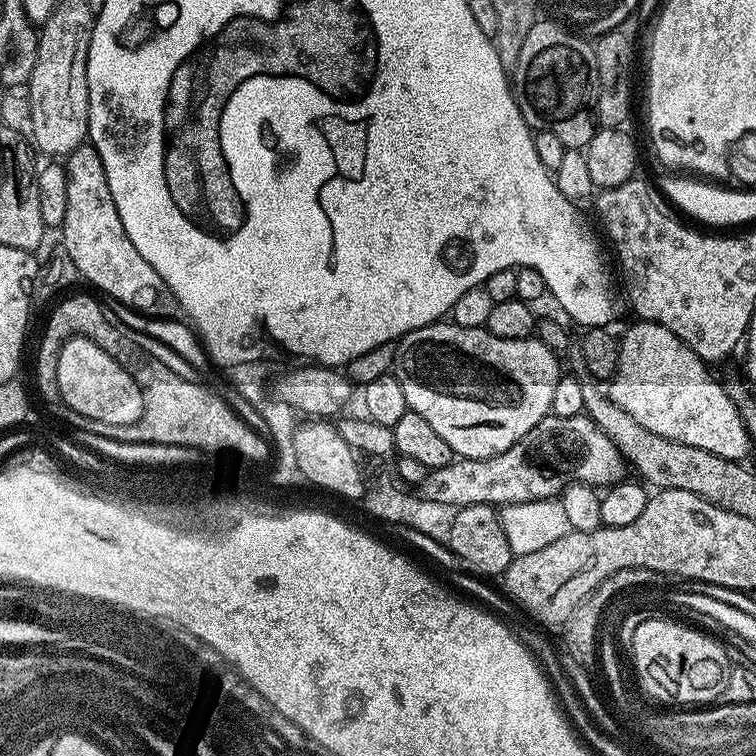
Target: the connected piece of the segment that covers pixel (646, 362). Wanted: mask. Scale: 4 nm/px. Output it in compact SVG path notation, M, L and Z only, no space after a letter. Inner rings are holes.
M649 320L635 322L619 337L620 357L616 367L616 375L607 385L608 396L638 426L646 426L654 434L662 438L670 438L674 442L682 442L686 446L698 446L698 450L710 450L710 454L718 454L718 458L747 461L747 456L754 448L754 441L746 430L744 420L740 417L740 409L736 407L733 393L727 392L714 377L708 373L709 365L678 334L666 330L666 326L652 324Z

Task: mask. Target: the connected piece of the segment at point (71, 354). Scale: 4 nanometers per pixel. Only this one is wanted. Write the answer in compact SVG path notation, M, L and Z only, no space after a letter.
M71 336L60 347L57 366L59 399L66 406L86 418L111 422L113 425L136 423L142 418L142 390L130 374L106 350L84 336Z

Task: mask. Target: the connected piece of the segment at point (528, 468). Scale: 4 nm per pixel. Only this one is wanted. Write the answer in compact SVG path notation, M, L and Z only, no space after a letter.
M551 414L542 418L534 430L530 430L517 444L510 446L497 456L481 460L453 459L452 463L433 468L427 478L418 486L421 497L430 502L442 502L465 508L467 504L490 504L507 506L521 504L527 500L550 500L559 497L571 484L590 484L593 486L611 486L625 479L626 461L614 441L597 426L586 414L574 418L558 418Z

